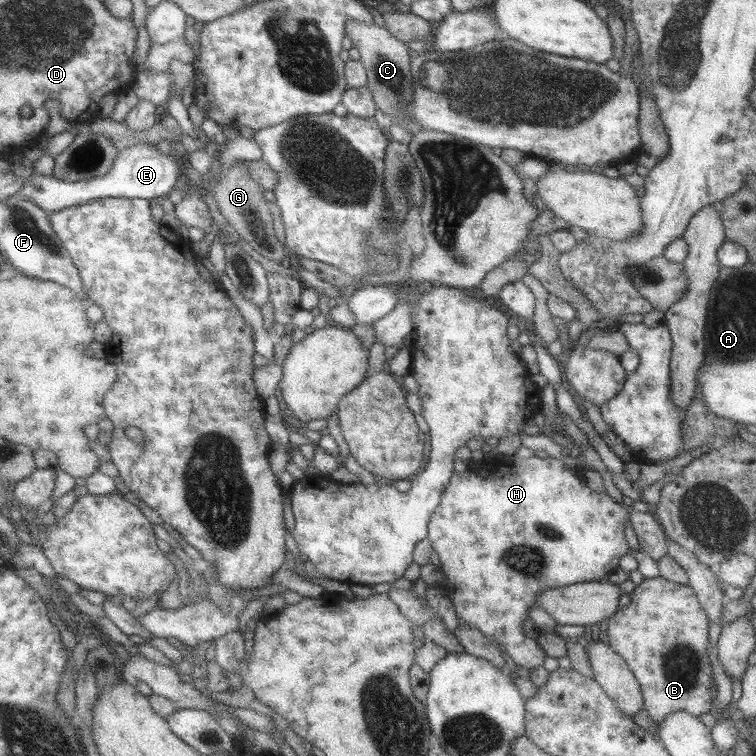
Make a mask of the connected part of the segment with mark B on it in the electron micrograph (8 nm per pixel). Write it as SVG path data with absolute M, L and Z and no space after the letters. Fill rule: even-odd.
M661 575L643 578L642 582L632 590L634 596L622 609L617 609L607 618L607 644L616 652L639 683L643 709L655 723L671 712L687 712L691 716L699 716L712 708L716 694L713 680L713 669L706 655L707 615L700 607L693 589L665 580Z

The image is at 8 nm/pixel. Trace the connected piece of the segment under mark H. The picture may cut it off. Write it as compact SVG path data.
M533 455L516 460L505 476L501 472L497 474L497 470L489 476L481 476L472 468L463 474L453 472L428 522L429 536L426 537L440 560L439 577L433 585L441 587L452 600L458 620L481 631L519 666L519 670L542 666L543 649L535 639L523 635L521 622L529 619L527 609L535 603L539 591L606 580L618 568L619 558L629 550L623 536L625 522L629 523L628 512L618 498L609 491L593 492L560 460L551 457L541 459Z

